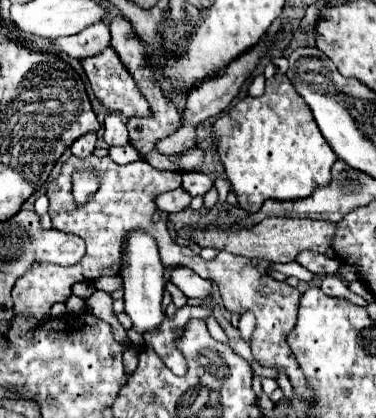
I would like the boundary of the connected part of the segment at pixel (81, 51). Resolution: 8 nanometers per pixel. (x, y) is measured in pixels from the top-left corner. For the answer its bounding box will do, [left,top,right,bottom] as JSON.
[51,22,109,58]

